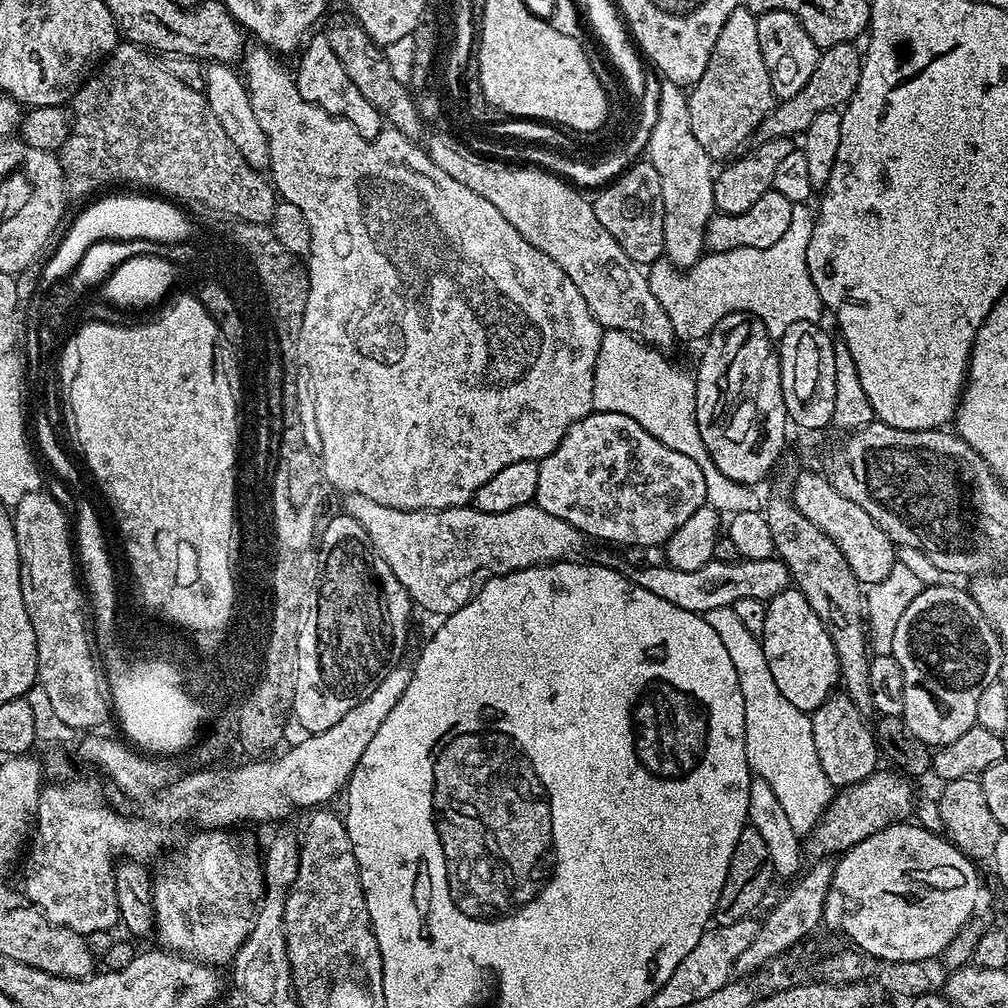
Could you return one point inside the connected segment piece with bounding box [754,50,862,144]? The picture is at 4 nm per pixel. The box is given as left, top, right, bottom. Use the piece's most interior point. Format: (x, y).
(834, 81)

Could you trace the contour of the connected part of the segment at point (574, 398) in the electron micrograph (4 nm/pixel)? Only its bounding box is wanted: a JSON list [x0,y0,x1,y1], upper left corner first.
[242,46,602,512]

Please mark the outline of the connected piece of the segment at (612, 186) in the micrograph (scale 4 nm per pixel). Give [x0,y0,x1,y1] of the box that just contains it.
[592,158,664,266]

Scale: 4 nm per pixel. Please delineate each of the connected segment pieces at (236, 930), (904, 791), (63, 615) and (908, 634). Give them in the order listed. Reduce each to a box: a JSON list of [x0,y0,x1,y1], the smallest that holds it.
[[152,830,264,966],[802,771,913,858],[12,490,110,730],[892,582,1002,749]]

